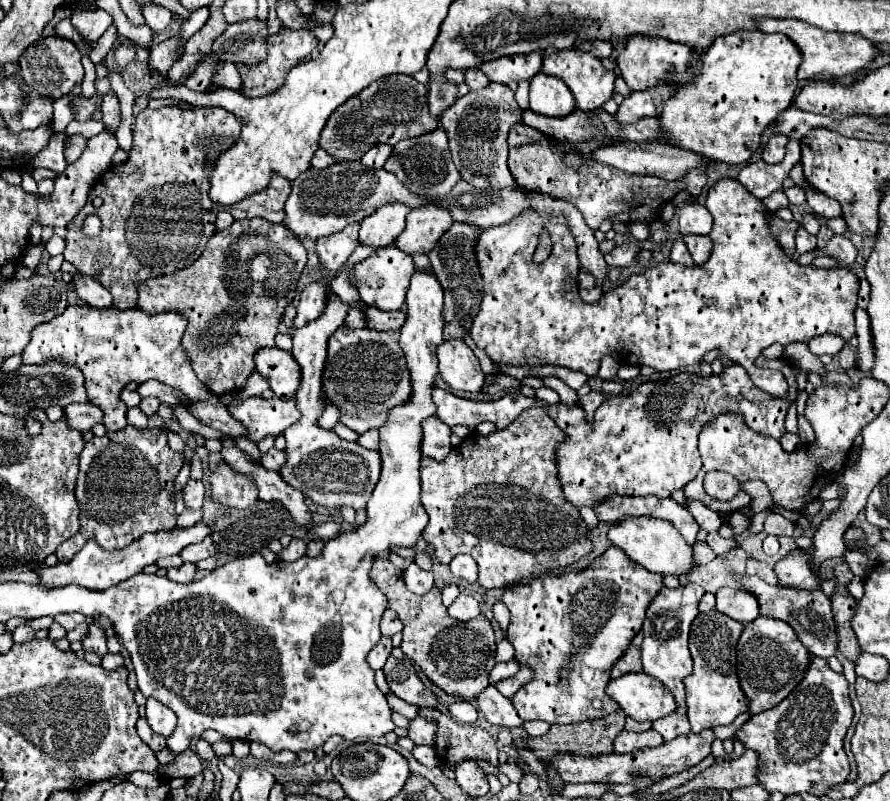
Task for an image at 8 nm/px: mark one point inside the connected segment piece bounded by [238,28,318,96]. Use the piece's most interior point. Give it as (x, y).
(289, 47)

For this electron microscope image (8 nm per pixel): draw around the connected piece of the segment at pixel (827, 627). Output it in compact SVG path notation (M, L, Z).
M744 576L738 578L748 592L752 592L760 604L760 614L778 618L788 622L794 632L798 634L800 642L810 650L810 654L818 658L830 658L838 652L838 634L836 634L836 622L832 616L832 602L830 598L818 590L818 594L808 594L808 590L792 590L782 586L770 586L762 582L756 576Z

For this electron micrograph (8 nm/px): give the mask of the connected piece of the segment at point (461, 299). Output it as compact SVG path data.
M454 222L450 230L438 240L438 244L428 252L430 264L434 268L434 274L438 276L442 288L444 288L444 338L462 338L472 324L474 314L480 308L482 302L482 276L476 260L476 240L480 236L482 228L476 228L472 224L460 224Z

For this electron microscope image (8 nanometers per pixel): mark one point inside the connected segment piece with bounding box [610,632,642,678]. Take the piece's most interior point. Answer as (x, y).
(630, 662)

